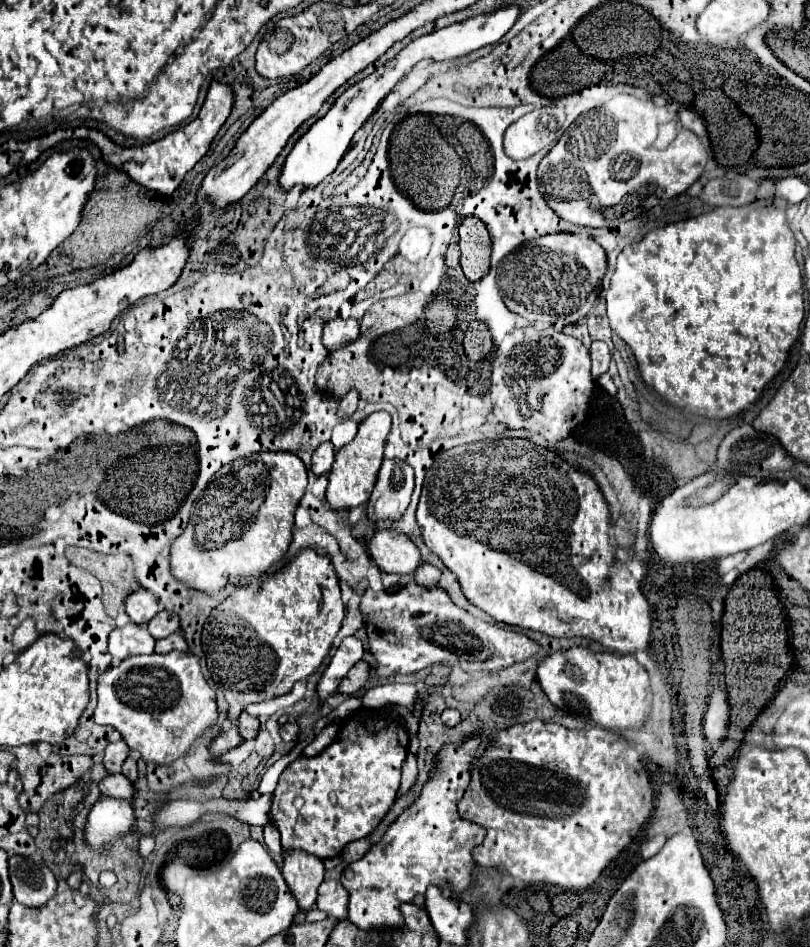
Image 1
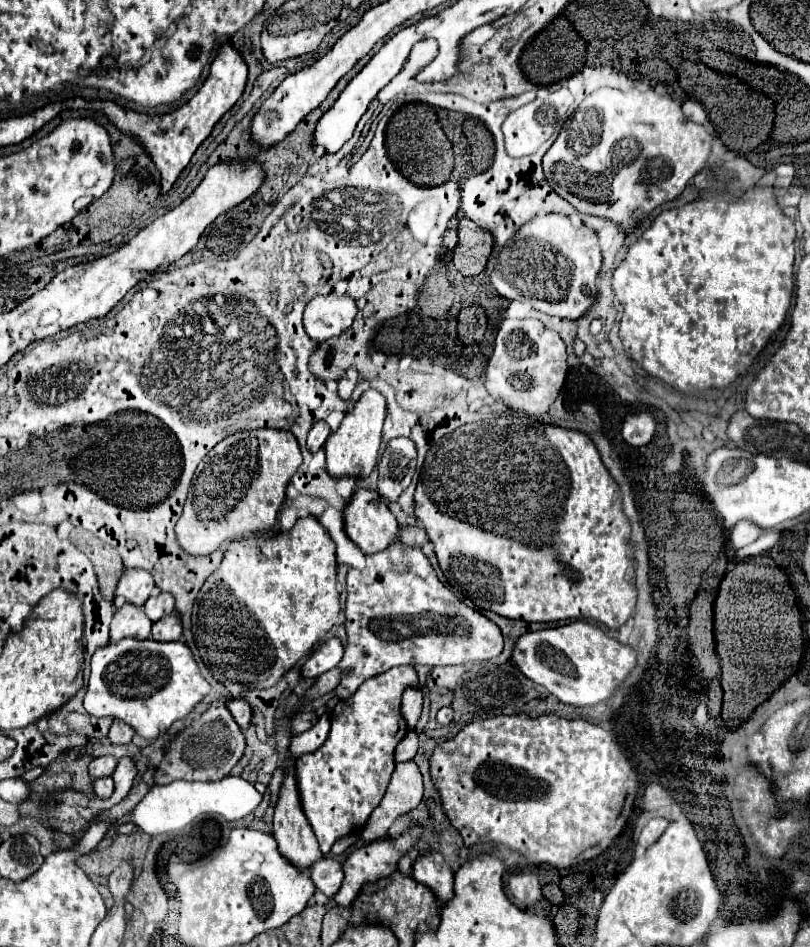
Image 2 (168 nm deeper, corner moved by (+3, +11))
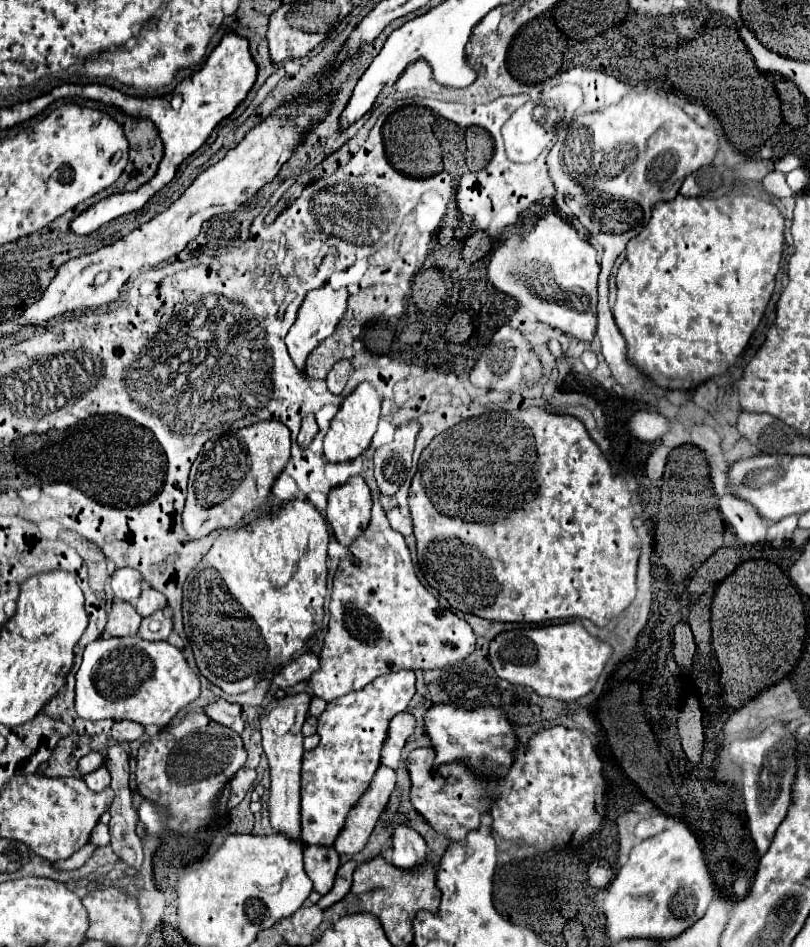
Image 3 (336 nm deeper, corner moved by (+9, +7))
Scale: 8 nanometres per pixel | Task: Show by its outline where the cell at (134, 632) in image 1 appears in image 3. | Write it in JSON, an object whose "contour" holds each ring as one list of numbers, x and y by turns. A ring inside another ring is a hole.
{"contour":[[115,599,111,605,111,611,107,615,105,633,113,635,113,637,137,635,139,623,141,623,141,615,135,611,133,603,123,603,121,599]]}

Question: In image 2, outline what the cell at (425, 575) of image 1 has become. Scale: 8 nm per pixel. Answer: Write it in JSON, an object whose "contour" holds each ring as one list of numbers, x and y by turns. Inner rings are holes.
{"contour":[[407,527,407,529,401,529,401,535,399,535,401,543,405,543,407,547,417,547,421,549,429,539,427,539,427,533,419,527]]}

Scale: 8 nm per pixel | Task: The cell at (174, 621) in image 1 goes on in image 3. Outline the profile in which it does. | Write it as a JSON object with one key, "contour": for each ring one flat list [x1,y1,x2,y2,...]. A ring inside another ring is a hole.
{"contour":[[151,587,141,591,139,599,135,601,135,609,137,609,137,613,141,617,147,617,147,615,153,615,155,611,161,611,165,605,167,605,167,599,159,591,155,591]]}

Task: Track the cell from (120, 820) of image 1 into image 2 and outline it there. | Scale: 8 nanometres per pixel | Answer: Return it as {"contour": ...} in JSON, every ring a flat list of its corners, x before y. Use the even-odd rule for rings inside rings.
{"contour":[[103,777,103,779,95,779,93,781,93,789,95,789,95,795,99,799,107,799,113,793,115,785,113,785,113,779,111,777]]}

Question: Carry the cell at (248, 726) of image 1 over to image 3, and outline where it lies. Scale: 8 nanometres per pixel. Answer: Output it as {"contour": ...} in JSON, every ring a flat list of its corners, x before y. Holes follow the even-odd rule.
{"contour":[[219,699,207,707,203,707,203,713,217,721,219,725,225,725,225,727,231,727,233,731,241,733,243,731,243,719,241,719,241,707,239,705,233,705,225,699]]}

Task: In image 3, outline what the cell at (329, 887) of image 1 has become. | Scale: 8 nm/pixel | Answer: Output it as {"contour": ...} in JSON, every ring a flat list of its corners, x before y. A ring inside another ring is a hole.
{"contour":[[305,847,303,853,305,871,313,881,319,895,325,895,333,887,333,879,339,867,339,853,333,847]]}

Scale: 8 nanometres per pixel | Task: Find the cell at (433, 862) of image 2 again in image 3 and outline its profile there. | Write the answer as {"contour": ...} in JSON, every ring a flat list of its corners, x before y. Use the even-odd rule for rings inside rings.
{"contour":[[397,825,393,831,393,865,401,869,411,869,415,865,421,865,427,861,429,849,423,841,423,837,407,827,407,825]]}

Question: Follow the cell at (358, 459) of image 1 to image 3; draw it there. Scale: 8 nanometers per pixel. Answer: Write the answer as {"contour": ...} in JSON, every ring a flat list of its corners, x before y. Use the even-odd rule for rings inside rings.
{"contour":[[367,381,359,383,355,387,355,391,345,397,345,401,341,403,341,409,331,419,329,431,325,435,325,457,327,457,327,461,345,463,345,461,353,461,355,457,365,453,365,449,369,447,369,443,377,431,379,409,381,409,381,397,377,395,375,387]]}

